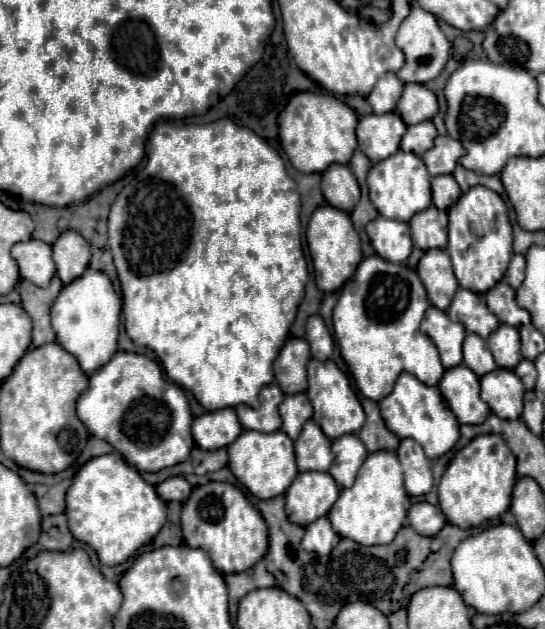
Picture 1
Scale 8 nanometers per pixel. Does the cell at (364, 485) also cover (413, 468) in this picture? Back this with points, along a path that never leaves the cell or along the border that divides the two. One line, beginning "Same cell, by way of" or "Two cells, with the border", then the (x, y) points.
Two cells, with the border (396, 452), (398, 459), (401, 461), (402, 464), (404, 485), (406, 486), (406, 491), (408, 491), (408, 495), (414, 497)

